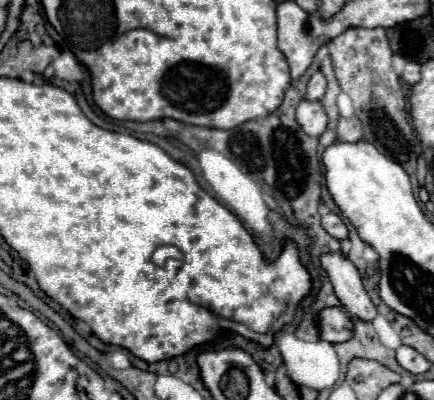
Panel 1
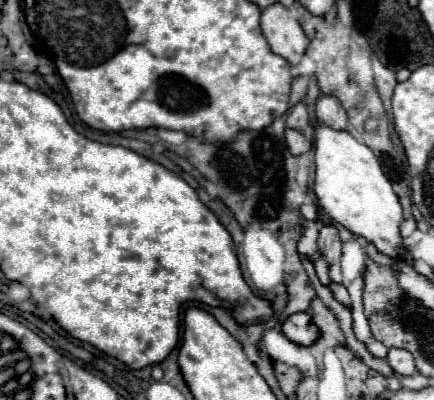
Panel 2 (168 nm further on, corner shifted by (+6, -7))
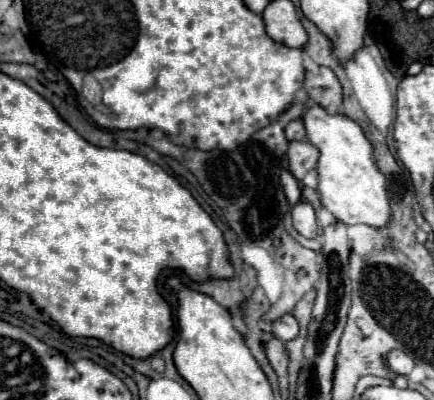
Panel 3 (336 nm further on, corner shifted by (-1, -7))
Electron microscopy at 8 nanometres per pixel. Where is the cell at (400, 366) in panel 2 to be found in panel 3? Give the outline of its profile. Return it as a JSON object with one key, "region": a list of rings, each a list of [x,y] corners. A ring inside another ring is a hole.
{"region":[[[393,349],[393,351],[387,355],[387,361],[389,361],[389,367],[391,367],[395,373],[399,373],[399,375],[409,375],[409,373],[413,371],[413,367],[415,367],[413,359],[411,359],[405,351],[397,351],[397,349]]]}

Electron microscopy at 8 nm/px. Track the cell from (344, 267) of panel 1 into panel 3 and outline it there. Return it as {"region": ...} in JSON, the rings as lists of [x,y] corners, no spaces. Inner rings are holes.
{"region":[[[301,201],[293,207],[291,211],[293,215],[293,227],[303,235],[303,237],[311,237],[311,239],[317,239],[319,237],[319,229],[317,229],[317,217],[315,217],[315,211],[309,203]]]}

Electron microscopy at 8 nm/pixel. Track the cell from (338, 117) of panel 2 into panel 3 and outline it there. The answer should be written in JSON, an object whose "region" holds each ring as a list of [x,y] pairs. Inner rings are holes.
{"region":[[[327,67],[319,69],[319,75],[307,73],[305,77],[305,91],[313,97],[327,113],[337,115],[343,107],[343,89],[335,73]]]}

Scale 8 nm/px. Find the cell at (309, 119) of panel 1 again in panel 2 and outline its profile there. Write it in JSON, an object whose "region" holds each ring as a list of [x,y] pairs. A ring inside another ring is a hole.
{"region":[[[286,129],[284,133],[286,137],[286,145],[288,145],[288,151],[290,155],[302,155],[302,153],[308,153],[312,149],[312,143],[300,133],[300,131],[294,131],[294,129]]]}

